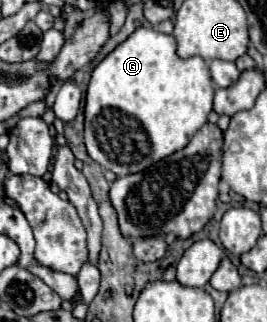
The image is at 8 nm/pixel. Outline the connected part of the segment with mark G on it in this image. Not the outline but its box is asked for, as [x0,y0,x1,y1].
[85,28,213,176]

